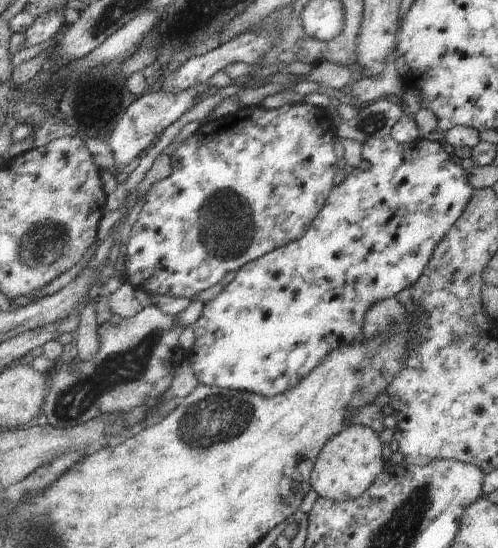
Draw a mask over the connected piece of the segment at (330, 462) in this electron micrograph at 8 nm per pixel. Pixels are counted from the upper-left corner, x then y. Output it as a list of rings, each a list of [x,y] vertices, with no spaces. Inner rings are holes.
[[[346,425],[343,432],[330,438],[319,454],[319,460],[314,466],[311,476],[312,488],[321,498],[333,501],[345,501],[359,498],[365,494],[384,471],[383,442],[373,428],[363,425]]]

